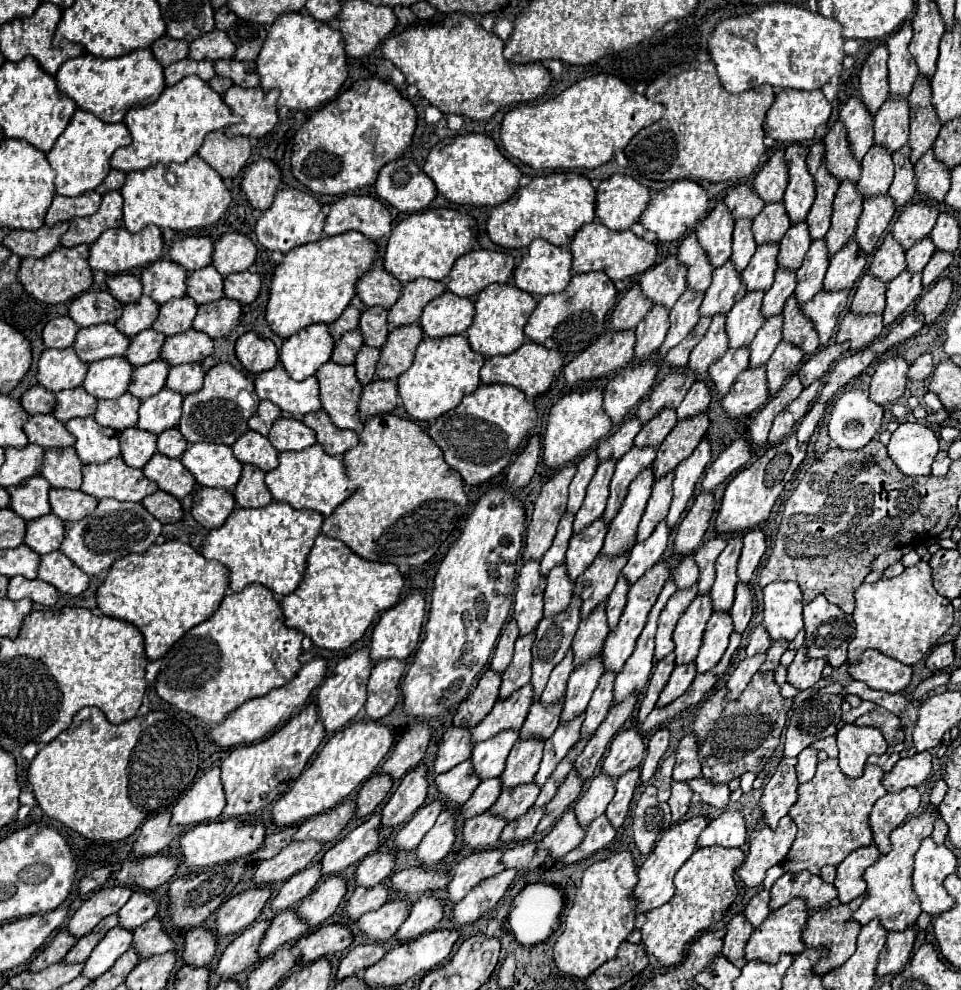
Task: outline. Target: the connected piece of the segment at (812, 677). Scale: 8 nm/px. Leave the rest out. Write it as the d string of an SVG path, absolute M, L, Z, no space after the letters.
M802 647L796 651L796 657L788 667L788 683L792 683L798 689L810 689L820 681L822 669L826 665L826 659L810 659L806 647Z

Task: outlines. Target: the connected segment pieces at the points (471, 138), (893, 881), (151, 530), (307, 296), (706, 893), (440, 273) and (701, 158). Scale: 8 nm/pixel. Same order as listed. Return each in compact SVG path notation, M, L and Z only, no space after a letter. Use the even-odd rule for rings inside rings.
M478 133L456 135L444 143L434 145L422 169L434 181L438 193L456 205L502 205L508 197L516 193L522 179L520 169L500 153L494 139Z
M936 807L922 811L916 817L910 817L906 823L902 823L900 827L896 827L890 835L892 841L892 851L884 857L880 857L874 865L870 865L864 871L864 879L868 883L868 899L864 899L864 903L858 907L858 911L852 913L852 919L866 925L868 921L872 921L874 917L882 919L882 925L886 925L888 931L904 931L912 925L916 925L918 915L922 913L918 895L912 889L912 863L914 863L914 855L922 843L922 839L932 835L932 827L934 821L940 817L940 811Z
M102 499L96 511L82 521L66 523L66 535L60 545L60 551L72 559L84 573L98 575L114 565L116 559L130 553L146 553L160 535L162 523L152 517L142 503L120 503L114 499Z
M348 231L334 237L324 235L316 243L306 243L302 247L294 247L292 251L288 251L284 255L284 261L276 267L272 275L270 299L266 305L266 319L270 323L270 329L276 331L280 337L288 339L294 333L298 333L302 327L308 327L312 323L334 323L350 305L350 301L356 297L356 283L362 275L370 271L376 255L378 255L378 245L358 231Z
M698 847L694 855L680 867L674 877L676 893L674 897L658 909L648 913L648 921L642 927L642 943L648 953L652 953L660 965L672 967L680 965L688 945L708 927L712 927L716 917L722 917L738 895L734 873L744 863L742 849L726 847ZM710 873L716 873L716 881L710 881Z
M428 209L422 213L408 215L392 229L384 253L384 267L402 283L414 281L418 277L442 281L452 271L454 261L460 255L472 251L476 243L474 229L476 229L476 219L456 209Z
M714 61L694 63L694 67L674 67L648 85L646 97L662 103L666 113L660 121L644 127L624 149L628 155L628 169L650 181L678 181L678 179L706 179L728 181L750 177L766 153L764 145L764 117L776 99L774 87L762 85L758 89L732 95L728 93L716 73Z

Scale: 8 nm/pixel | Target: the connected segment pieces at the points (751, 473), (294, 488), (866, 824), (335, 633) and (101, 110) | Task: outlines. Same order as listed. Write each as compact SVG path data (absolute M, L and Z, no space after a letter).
M788 435L782 443L770 447L750 467L742 469L728 483L728 487L724 491L724 497L722 497L722 503L720 503L720 509L718 509L718 517L716 517L716 531L720 535L744 533L744 531L750 531L750 529L758 527L760 523L764 523L770 517L770 511L772 511L778 495L782 493L784 485L790 481L796 467L802 463L804 455L806 455L806 445L798 447L796 437Z
M318 443L304 451L282 451L280 465L266 473L266 485L276 501L286 501L294 509L312 509L322 515L330 515L354 493L344 463L338 457L328 455Z
M836 759L818 763L814 779L798 787L798 801L788 813L798 825L798 835L790 847L790 853L782 861L782 867L788 873L808 869L818 875L824 865L840 865L848 853L872 845L874 837L870 831L870 811L874 803L888 793L882 785L882 777L884 771L876 765L866 765L862 777L848 779L840 773Z
M318 535L310 555L302 585L280 601L286 625L302 631L316 647L344 651L354 645L382 611L398 605L404 591L404 577L392 563L362 559L342 541Z
M138 49L116 59L98 59L94 55L70 59L58 69L56 83L62 93L76 101L78 109L96 113L106 123L124 121L132 107L144 105L144 99L150 99L148 103L156 101L166 89L164 67L154 59L150 49Z

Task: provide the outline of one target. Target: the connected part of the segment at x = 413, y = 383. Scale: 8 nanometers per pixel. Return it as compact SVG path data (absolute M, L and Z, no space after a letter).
M450 335L442 339L426 337L416 349L412 367L398 379L398 393L404 401L404 409L416 421L436 421L446 411L452 411L464 395L478 389L482 365L484 357L470 347L470 341L464 335Z

